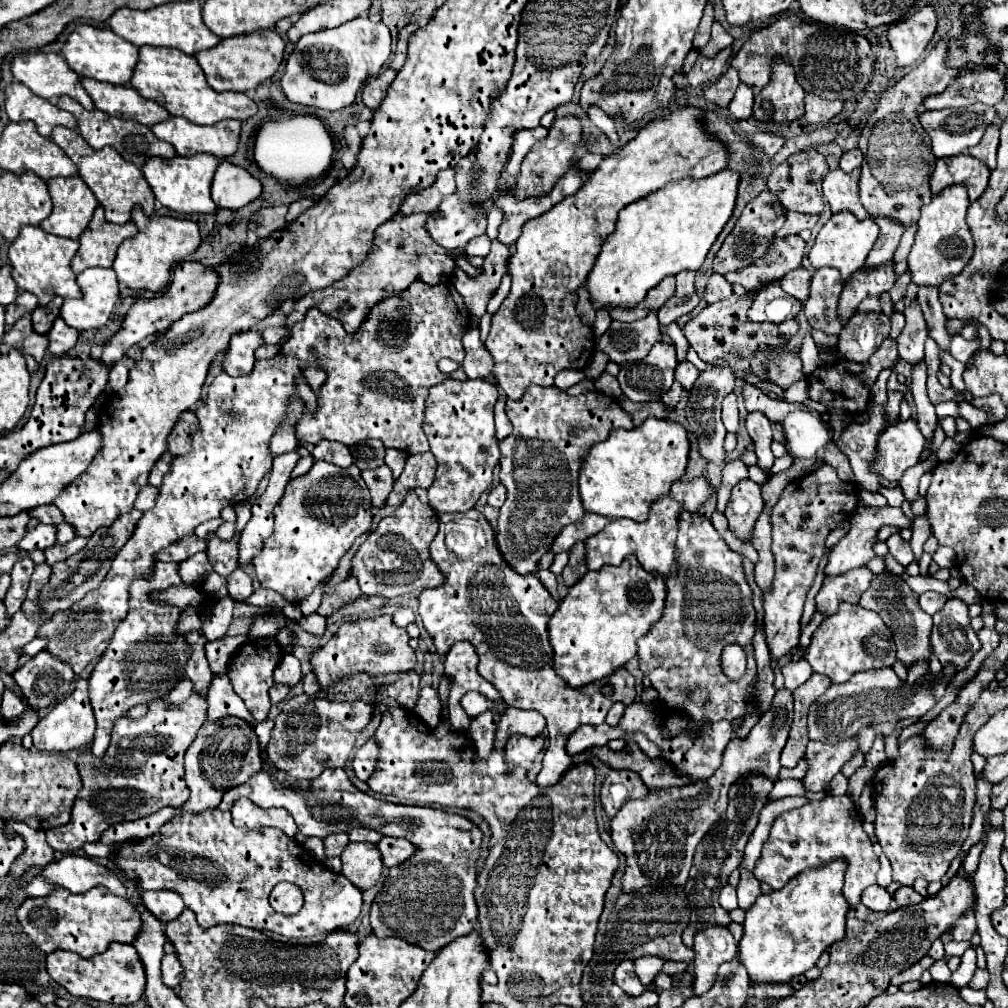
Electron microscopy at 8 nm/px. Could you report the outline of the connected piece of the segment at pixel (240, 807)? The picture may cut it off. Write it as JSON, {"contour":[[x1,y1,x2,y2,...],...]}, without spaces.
{"contour":[[238,799,232,807,232,823,246,829,262,829,262,827,278,827,286,835,294,835,298,831,292,815,286,809,262,809,256,807,250,799]]}

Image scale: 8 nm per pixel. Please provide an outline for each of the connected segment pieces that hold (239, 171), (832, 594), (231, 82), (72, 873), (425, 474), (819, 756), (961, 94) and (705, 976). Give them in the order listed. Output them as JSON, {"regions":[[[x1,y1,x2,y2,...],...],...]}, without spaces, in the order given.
{"regions":[[[222,161,212,181,212,201,220,209,240,209,262,193,262,185,242,167]],[[868,567,848,571,840,577,824,579,824,585,816,595,816,609,828,617,836,613,838,605,844,601,856,605,860,601,860,595,870,587,872,579,876,579,876,575]],[[268,29,268,31,254,31,248,35,226,37,216,47,208,51,198,51,194,57,204,71,208,85,214,91,242,91,244,93,248,89,256,89,262,81,270,79,276,73,284,57,284,45,286,43,282,41,282,37,274,29]],[[64,855,60,861,54,861,50,863,40,875,36,875,32,881,26,881,26,883,20,883,20,889,28,895,28,897,44,897,46,893,52,891,52,887,64,887,72,893,86,893,90,891,92,887,96,885,104,885,108,887,114,895,118,897,124,897,126,899,126,885,122,883,122,879,108,867,96,863,94,859,90,857,82,857,82,855]],[[430,451,420,455,410,455,406,459,404,473,394,483,394,491,390,493,386,505,399,506,402,499,406,499,408,491,414,491,416,487,428,489,434,481,434,471,436,471,436,459]],[[856,737,846,739,844,743,832,743,832,745,810,741,806,749,810,769,802,779,804,787,808,791,828,791,832,777,856,753,856,749,858,749]],[[966,69,962,71,940,95,928,95,924,99,926,109,946,109,946,107,968,107,972,103,996,105,1002,101,1006,91,1006,81,1002,73,992,69]],[[708,927,694,935,694,993,706,993,714,981,716,971,724,961,732,961,738,953,734,937,724,927]]]}

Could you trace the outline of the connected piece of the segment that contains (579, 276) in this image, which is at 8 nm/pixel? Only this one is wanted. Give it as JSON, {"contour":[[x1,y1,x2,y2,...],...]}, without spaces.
{"contour":[[686,107,676,113,666,113,648,123,638,135,620,147,614,155,602,159,598,169,590,175,584,187,560,201,548,213,530,219,522,227,522,235,516,241,516,253,510,257,508,273,512,277,512,289,508,297,502,301,500,309,492,315,492,329,486,339,486,349,494,357,494,377,498,387,508,395,508,399,520,399,528,385,552,387,554,377,564,369,584,369,594,353,594,335,592,327,586,327,576,311,578,289,586,281,588,269,596,255,600,253,600,245,614,231,618,211,652,191,666,187,666,183,682,181,682,179,704,179,722,171,728,163,728,153,722,143,708,137,704,127,700,125,702,111,694,107]]}

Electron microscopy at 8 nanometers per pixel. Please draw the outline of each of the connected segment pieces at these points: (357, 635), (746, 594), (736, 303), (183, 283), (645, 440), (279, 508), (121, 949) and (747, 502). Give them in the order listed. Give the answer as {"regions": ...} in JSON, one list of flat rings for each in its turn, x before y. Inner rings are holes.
{"regions":[[[380,615,372,619,360,619,340,625,338,633,324,645,318,647,312,655,312,673,316,675,320,687,330,687,338,683,344,675,368,673,368,675,384,675,410,671,416,663,414,649,408,645,406,629,400,629,392,623,390,615]],[[682,513,680,515,680,529,676,539,676,561,678,571,674,577,666,579,666,607,664,615,650,627,648,635,638,639,638,659,640,671,652,681,652,687,660,695,660,703,666,709,680,709,690,719,698,723,714,723,720,719,732,721,744,715,744,691,748,691,748,683,756,677,756,661,752,651,752,637,754,629,754,607,752,607,752,589,748,587,740,563,740,555,734,553,724,539,716,533,714,525,700,517],[730,641,740,643,748,655,748,667,744,679,730,681,724,677,720,669,720,653,722,647]],[[732,293,732,297,720,301,720,303,712,303,712,305,706,305,696,317,692,317,684,327,684,335,690,343,690,347,698,353,700,359,704,359,706,363,716,363,718,359,724,359,728,353,734,353,734,355,740,355,740,357,752,357,756,355,758,347,762,343,766,343,768,347,782,347,790,341,792,335,798,333,800,329,800,321,798,319,790,319,790,321,784,321,780,325,774,325,774,323,752,323,748,319,748,309,754,301,754,295,752,293]],[[184,261,184,263,178,263,176,269,174,269,174,279,170,283,170,287,160,293,158,297,152,297,152,299,138,299,130,311,126,313,124,321,122,321,122,327,120,331,110,337,106,343,104,343,104,353,102,353,102,361,106,365,114,365,116,361,120,361,124,357,124,353,140,343,142,339,150,337,150,335,156,335,156,333,162,333,166,331,174,321,178,321,182,315,186,313,194,313,198,309,202,309,204,305,210,303,214,291,216,291,216,283,218,283,218,277,214,273,214,269,210,267,204,267,202,263,196,263,196,261]],[[648,417,640,427,634,427,630,431,614,429,606,441,590,447,590,451,586,453,582,461,578,487,580,487,580,499,582,499,584,509,588,513,604,515,608,519,628,517,632,521,646,521,652,503,658,497,666,495,670,491,670,485,684,475,686,461,688,461,688,449,690,449,690,443,686,437,686,429,680,423]],[[314,461,312,469,296,479,290,479,286,493,274,509,274,533,264,541,264,549,254,559,254,571,260,585,274,589,290,603,298,603,308,597,324,579,332,575,340,557,354,545,354,541,370,529,372,523,372,503,368,495,368,485,360,479,360,469,352,463,350,467,336,467,332,463]],[[110,943,108,951,94,955,94,957,80,957,76,953,68,951,54,951,46,957,46,969,48,975,60,983,70,995,74,997,90,997,104,1003,116,1003,116,1005,130,1005,136,1003,144,993,144,967,140,963,140,957,132,945,120,945]],[[742,479,732,489,732,497,724,515,730,523,730,529,736,531,742,541,750,539,750,531,754,529,754,523,762,513,762,507,764,501,760,495,760,485,752,479]]]}

